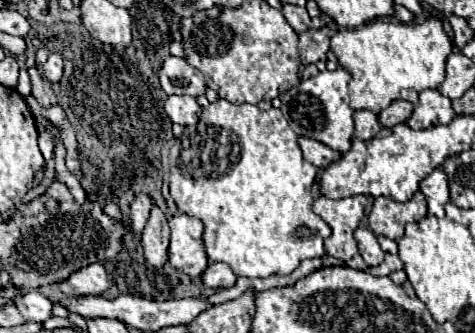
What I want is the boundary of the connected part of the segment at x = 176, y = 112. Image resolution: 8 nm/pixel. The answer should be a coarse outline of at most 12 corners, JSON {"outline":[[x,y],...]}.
{"outline":[[170,95],[164,111],[172,123],[196,125],[202,109],[190,95]]}

